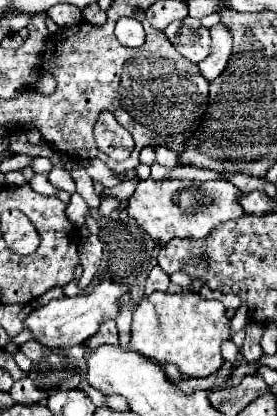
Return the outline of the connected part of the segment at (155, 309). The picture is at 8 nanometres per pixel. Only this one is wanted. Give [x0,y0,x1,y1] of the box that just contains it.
[131,292,231,378]

